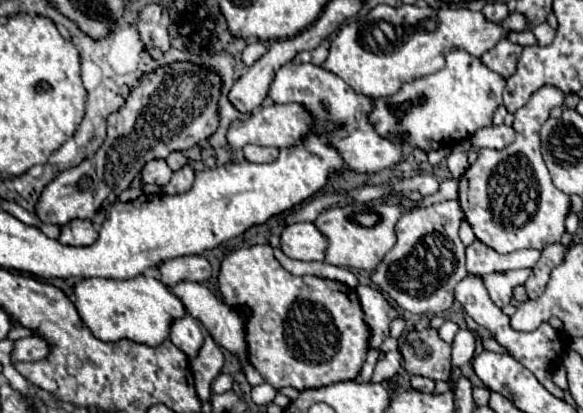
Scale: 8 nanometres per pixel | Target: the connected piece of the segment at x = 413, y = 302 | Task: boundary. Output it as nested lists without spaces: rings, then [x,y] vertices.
[[[443,201],[427,209],[405,213],[395,227],[397,245],[373,271],[373,283],[377,283],[405,311],[417,315],[441,315],[447,311],[455,301],[455,285],[467,277],[465,247],[459,239],[461,217],[463,211],[459,201]]]

